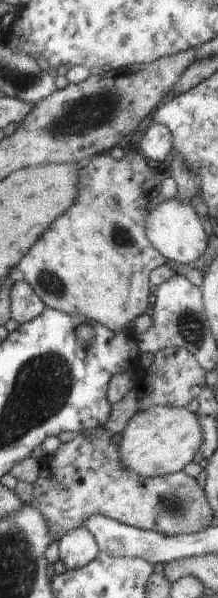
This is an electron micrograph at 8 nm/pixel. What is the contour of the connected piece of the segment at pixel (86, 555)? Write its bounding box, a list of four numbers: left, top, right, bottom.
[56,526,100,570]

